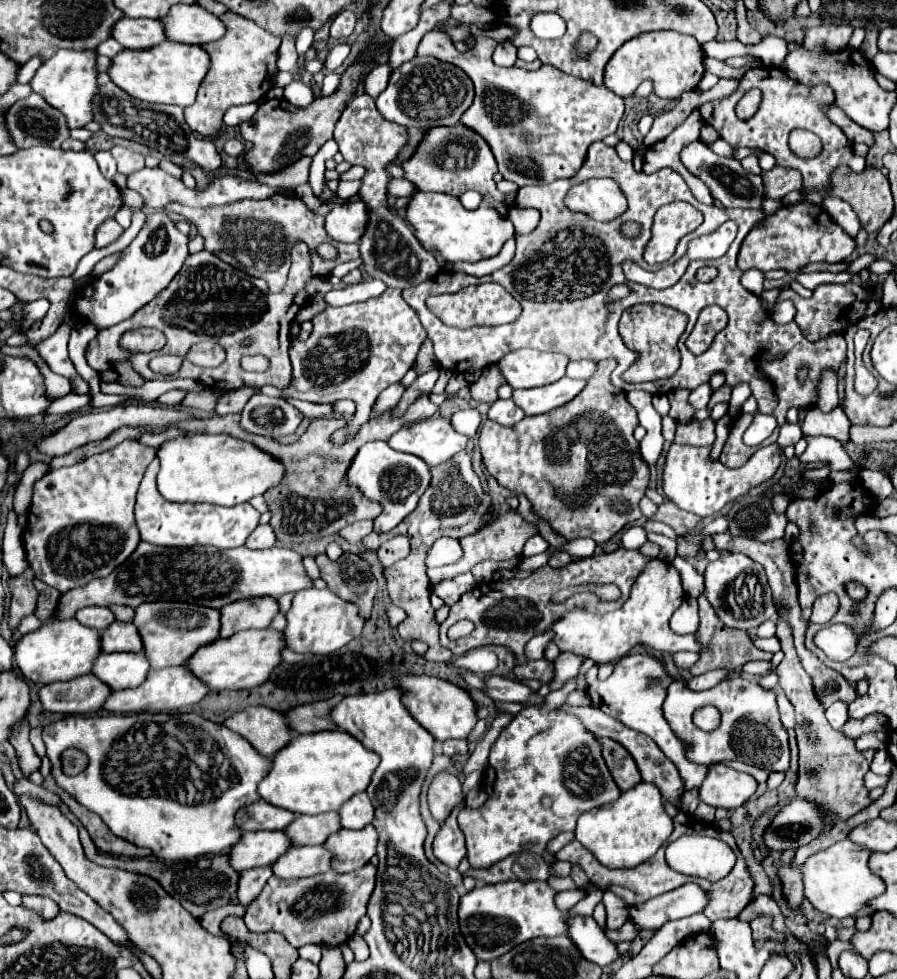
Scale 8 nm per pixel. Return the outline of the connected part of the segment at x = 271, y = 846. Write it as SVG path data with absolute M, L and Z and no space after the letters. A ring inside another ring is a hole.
M243 832L229 850L229 864L237 872L269 866L289 848L289 844L291 842L283 832Z

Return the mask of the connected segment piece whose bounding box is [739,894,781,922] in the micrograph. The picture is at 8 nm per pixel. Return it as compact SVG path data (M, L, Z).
M759 894L753 904L749 904L747 908L743 908L743 912L739 914L739 918L745 920L745 922L749 922L749 920L753 920L753 918L759 916L759 914L767 914L767 916L777 918L781 912L779 912L779 906L775 904L775 900L773 900L771 896Z

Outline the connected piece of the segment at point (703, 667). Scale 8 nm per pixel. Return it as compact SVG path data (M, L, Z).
M699 596L699 618L701 618L701 624L699 624L699 630L695 636L701 646L701 652L699 652L699 660L689 668L689 672L693 676L703 674L713 668L737 668L737 666L743 666L745 662L751 662L751 660L771 660L771 654L761 652L751 644L745 630L727 628L725 624L721 624L719 616L715 614L715 610L711 608L711 604L707 602L705 596Z

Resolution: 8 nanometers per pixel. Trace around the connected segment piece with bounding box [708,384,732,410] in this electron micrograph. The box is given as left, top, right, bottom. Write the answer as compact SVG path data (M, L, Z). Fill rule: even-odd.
M727 384L721 386L717 391L715 391L709 401L708 408L712 410L712 408L718 403L729 403L731 398L732 388Z

